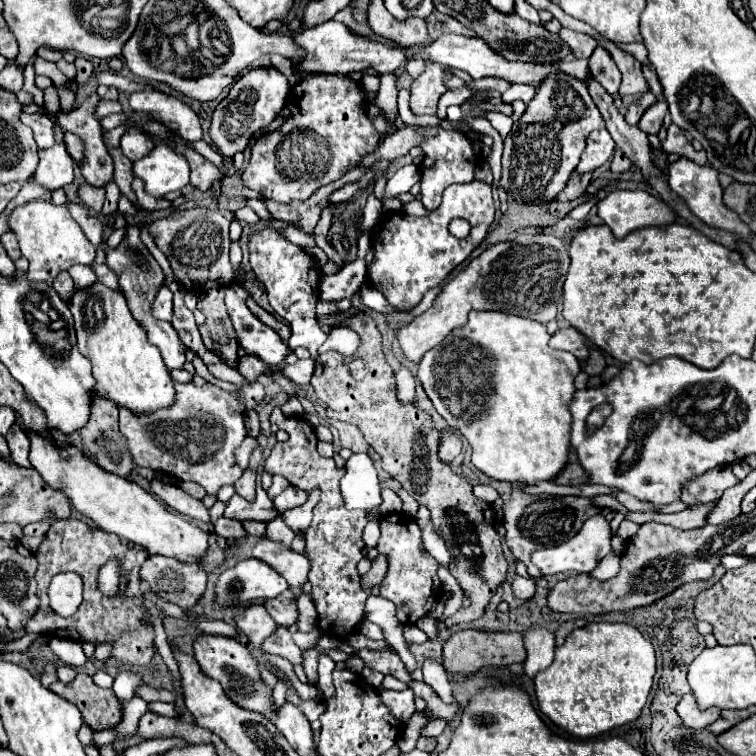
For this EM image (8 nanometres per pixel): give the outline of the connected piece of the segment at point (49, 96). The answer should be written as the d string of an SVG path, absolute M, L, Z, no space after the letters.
M54 86L44 90L44 108L48 112L48 116L56 116L60 112L60 102L58 102L58 92Z

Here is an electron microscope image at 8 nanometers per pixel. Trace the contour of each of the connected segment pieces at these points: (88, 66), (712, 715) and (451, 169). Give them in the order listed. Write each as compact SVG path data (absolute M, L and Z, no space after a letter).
M78 56L78 58L74 60L74 66L76 66L76 70L78 70L76 86L80 88L80 86L84 86L84 82L92 76L94 66L92 66L92 62L90 62L90 60L86 60L84 56Z
M686 694L680 700L680 704L676 706L676 710L678 710L680 718L684 720L684 726L688 726L688 728L706 728L720 718L720 708L700 710L700 706L696 704L696 698L692 694Z
M442 132L436 138L422 142L422 180L420 180L420 200L428 210L434 210L442 202L442 192L450 184L466 184L474 180L474 170L480 164L480 156L474 152L474 142L462 132Z

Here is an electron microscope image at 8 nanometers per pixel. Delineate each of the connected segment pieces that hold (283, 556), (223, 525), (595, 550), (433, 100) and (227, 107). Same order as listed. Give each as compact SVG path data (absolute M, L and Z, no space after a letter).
M262 538L254 546L252 554L254 558L272 566L280 576L284 576L288 582L288 588L302 588L308 582L308 572L310 572L308 558L292 552L288 546Z
M220 516L214 522L214 530L216 530L216 534L224 536L226 540L230 540L230 538L238 540L238 538L244 538L246 536L246 530L244 530L242 522L236 520L236 518L226 518L226 516Z
M594 516L592 520L586 520L582 530L568 542L560 544L560 546L552 546L552 548L542 548L538 552L532 554L532 562L538 566L538 570L542 572L542 576L554 576L560 572L586 572L590 574L598 562L610 552L610 526L604 520L604 516Z
M426 62L426 70L420 78L414 80L412 94L410 94L410 106L416 114L436 112L440 96L448 90L444 84L446 74L452 74L452 70L448 66L436 64L436 62Z
M256 68L240 76L230 88L228 96L216 106L212 114L212 124L210 124L212 146L224 158L234 158L236 152L244 152L250 146L252 138L264 126L268 126L276 118L276 114L284 108L288 92L290 92L288 80L276 68Z

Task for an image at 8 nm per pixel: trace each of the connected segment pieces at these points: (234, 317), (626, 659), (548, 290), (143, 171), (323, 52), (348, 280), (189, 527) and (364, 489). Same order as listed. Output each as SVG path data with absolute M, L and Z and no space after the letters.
M230 285L225 289L225 304L228 308L228 316L236 330L238 344L246 350L246 354L252 354L260 358L268 366L284 366L284 358L290 352L286 342L266 324L262 324L244 304L248 298L248 292L238 286Z
M594 622L586 624L584 628L576 628L566 642L556 648L554 662L534 676L534 690L540 712L550 718L558 728L566 730L578 738L594 738L604 734L616 726L632 722L640 716L644 708L652 678L656 672L656 654L650 644L636 628L630 624L610 624L610 622Z
M518 234L514 240L494 244L474 258L466 270L458 272L448 284L444 284L432 308L400 328L396 338L408 360L420 362L430 348L438 346L454 328L468 322L470 310L508 312L548 324L556 318L568 266L568 250L564 242L552 234Z
M160 144L148 156L134 162L134 176L142 178L146 192L162 198L166 192L180 190L190 180L190 166L174 144Z
M334 20L296 34L294 44L304 50L304 58L298 64L302 70L332 72L332 74L348 74L348 72L366 70L366 68L374 68L378 74L394 72L396 68L406 64L406 52L408 52L406 48L400 48L400 46L386 46L370 38L354 36L342 22L334 22Z
M373 230L365 232L358 241L357 259L348 262L338 274L326 276L320 286L320 300L342 300L358 292L366 278L365 256L371 248Z
M28 432L30 436L30 464L36 472L56 490L62 490L78 512L88 516L96 528L104 532L118 534L138 546L142 546L148 556L170 556L184 564L200 562L208 550L208 534L192 524L186 516L166 508L160 500L148 494L138 484L104 472L94 462L90 462L78 448L52 446L50 440Z
M352 456L346 462L346 476L340 480L340 492L348 510L370 510L382 504L380 484L370 456Z

